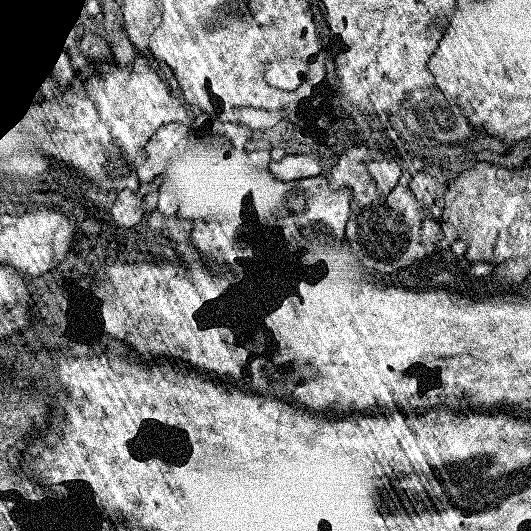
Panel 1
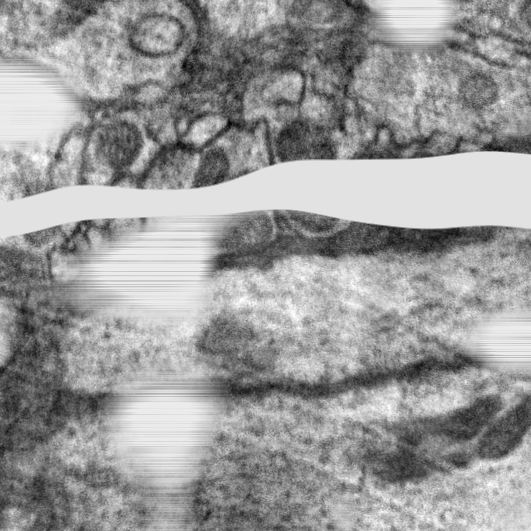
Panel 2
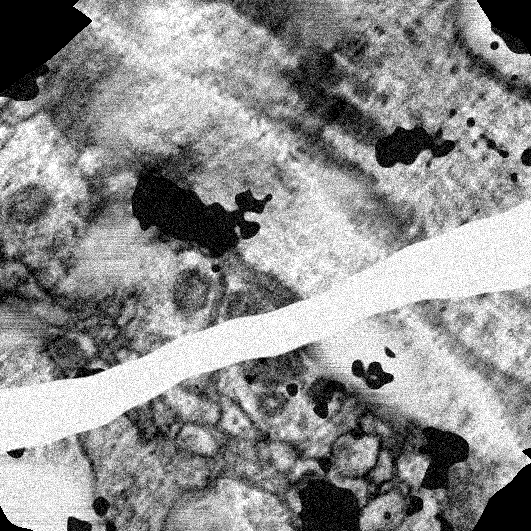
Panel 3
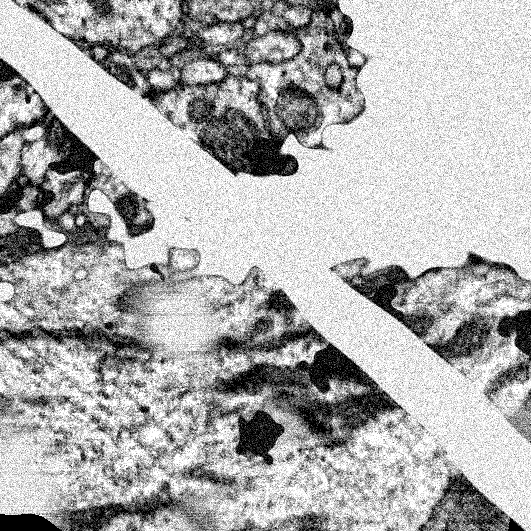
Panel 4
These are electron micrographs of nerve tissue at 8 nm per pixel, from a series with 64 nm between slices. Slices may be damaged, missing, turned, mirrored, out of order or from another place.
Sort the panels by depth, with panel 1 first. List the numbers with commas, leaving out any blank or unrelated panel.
1, 2, 4, 3

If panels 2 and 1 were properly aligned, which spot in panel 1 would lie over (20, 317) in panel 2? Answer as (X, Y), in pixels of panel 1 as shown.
(69, 238)

